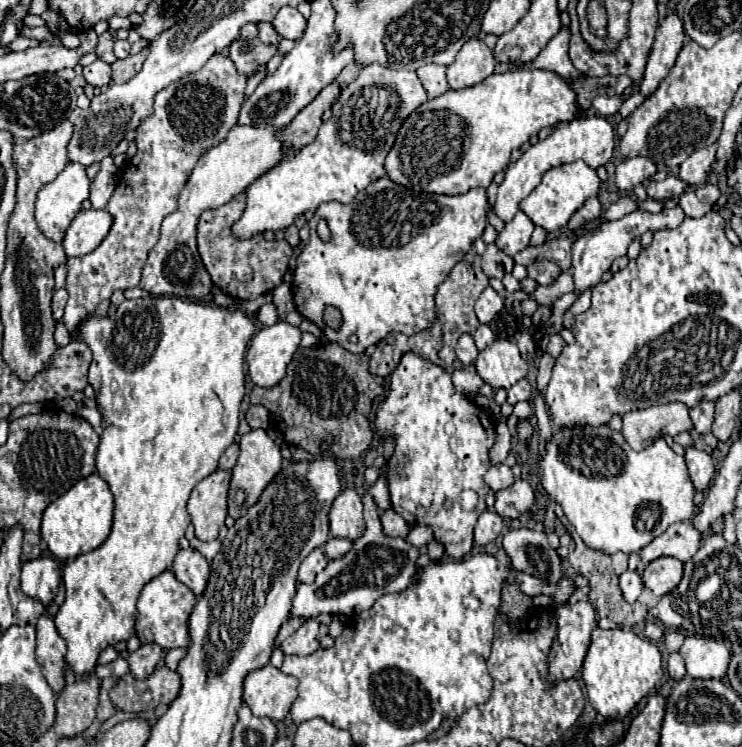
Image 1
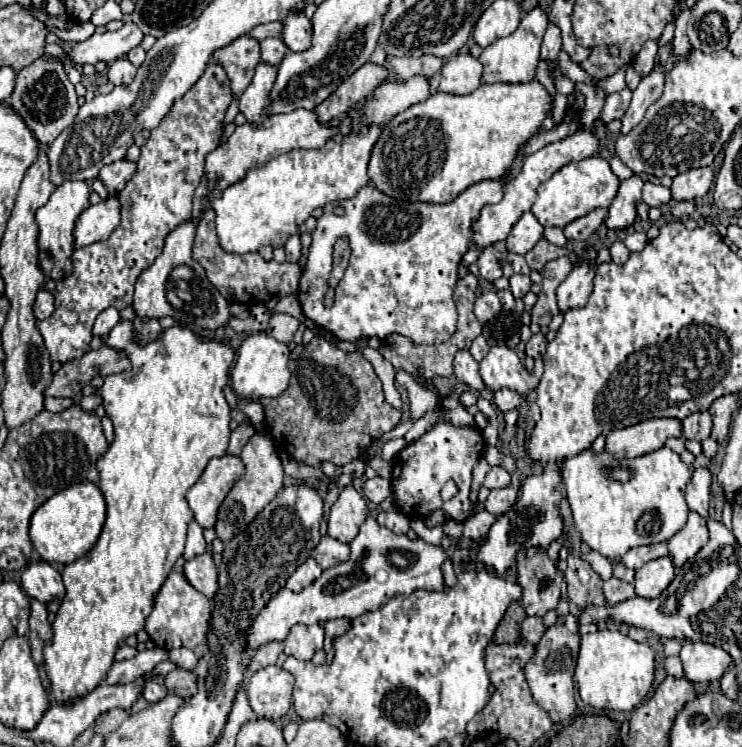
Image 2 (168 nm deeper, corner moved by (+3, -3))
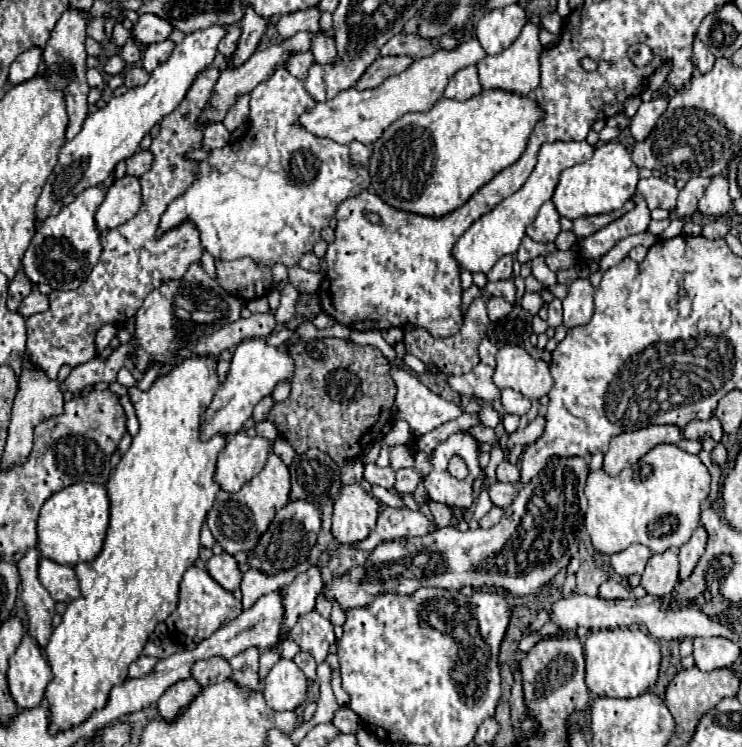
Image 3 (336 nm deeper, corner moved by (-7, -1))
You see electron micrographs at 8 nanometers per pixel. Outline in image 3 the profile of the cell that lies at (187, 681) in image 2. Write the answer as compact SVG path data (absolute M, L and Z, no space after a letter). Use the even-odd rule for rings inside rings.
M208 658L208 660L200 660L192 666L192 678L204 688L204 686L212 686L216 682L224 682L226 678L230 678L232 668L224 658Z

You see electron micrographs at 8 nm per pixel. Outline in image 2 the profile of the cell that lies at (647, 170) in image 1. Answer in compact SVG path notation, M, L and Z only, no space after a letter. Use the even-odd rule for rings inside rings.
M634 174L632 178L624 180L620 184L618 196L614 198L610 206L610 214L604 222L608 230L626 230L636 220L636 204L640 204L640 190L642 190L642 178Z

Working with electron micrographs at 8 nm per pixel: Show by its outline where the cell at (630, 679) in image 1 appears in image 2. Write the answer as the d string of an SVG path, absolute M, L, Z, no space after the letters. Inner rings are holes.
M596 630L582 636L574 682L580 698L600 710L634 710L648 694L654 680L654 652L648 644L634 642L618 630Z

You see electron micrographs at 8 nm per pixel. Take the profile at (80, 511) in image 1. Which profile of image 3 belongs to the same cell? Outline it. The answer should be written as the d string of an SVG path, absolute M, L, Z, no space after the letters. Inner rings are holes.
M78 482L68 488L62 488L60 492L52 494L40 510L38 548L46 558L58 564L74 566L78 562L92 562L102 550L108 518L110 518L110 500L104 486Z

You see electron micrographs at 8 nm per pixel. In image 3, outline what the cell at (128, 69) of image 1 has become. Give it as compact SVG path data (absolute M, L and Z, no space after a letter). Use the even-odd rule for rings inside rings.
M132 64L124 72L124 80L126 80L128 88L134 88L134 86L140 86L140 84L146 84L148 72L140 64Z

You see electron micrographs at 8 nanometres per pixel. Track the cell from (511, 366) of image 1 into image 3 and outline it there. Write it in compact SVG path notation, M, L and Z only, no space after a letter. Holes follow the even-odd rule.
M506 344L496 354L494 384L500 390L514 388L530 400L540 400L552 390L554 380L548 363L536 361L521 346Z

